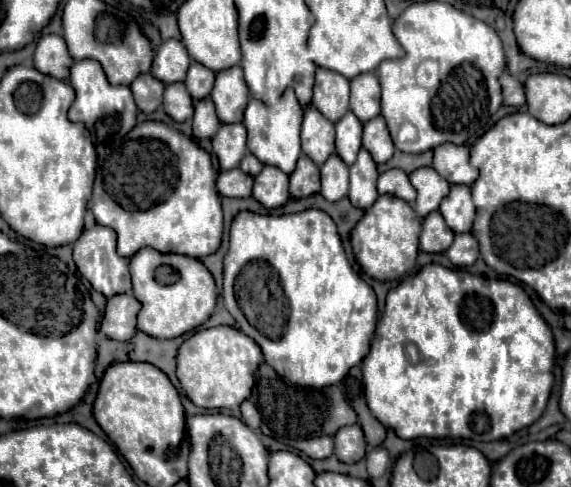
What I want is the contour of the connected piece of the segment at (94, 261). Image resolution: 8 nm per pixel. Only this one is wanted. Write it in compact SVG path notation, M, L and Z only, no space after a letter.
M93 225L91 229L85 229L73 245L73 259L75 259L79 273L93 285L95 291L103 293L105 297L113 297L117 293L131 293L129 261L117 255L115 241L117 241L117 233L111 227Z

